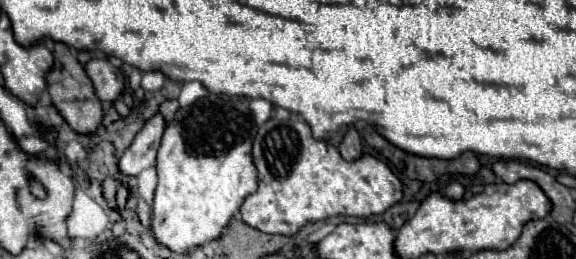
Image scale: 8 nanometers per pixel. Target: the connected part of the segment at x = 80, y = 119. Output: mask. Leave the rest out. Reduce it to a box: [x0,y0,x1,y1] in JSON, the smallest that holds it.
[47,43,103,135]

